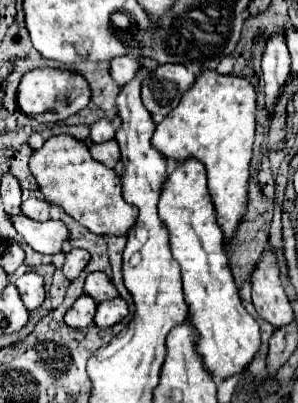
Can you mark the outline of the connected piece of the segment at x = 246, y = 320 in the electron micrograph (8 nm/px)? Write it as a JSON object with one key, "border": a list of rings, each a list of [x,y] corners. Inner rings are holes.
{"border":[[[188,160],[176,166],[164,184],[158,212],[168,226],[172,254],[182,266],[184,298],[190,308],[190,322],[198,332],[196,352],[202,358],[204,368],[208,374],[220,376],[222,380],[242,374],[260,348],[260,328],[238,296],[228,258],[222,250],[222,230],[216,224],[216,212],[200,162]]]}

